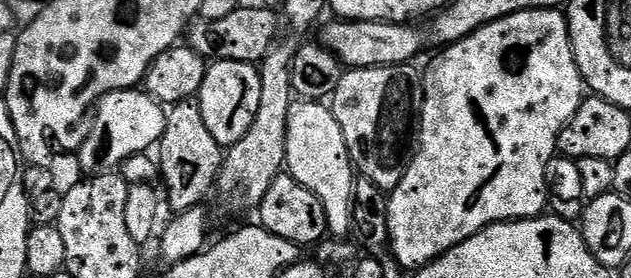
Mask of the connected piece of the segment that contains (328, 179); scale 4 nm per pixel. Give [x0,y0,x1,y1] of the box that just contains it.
[284,101,357,237]

